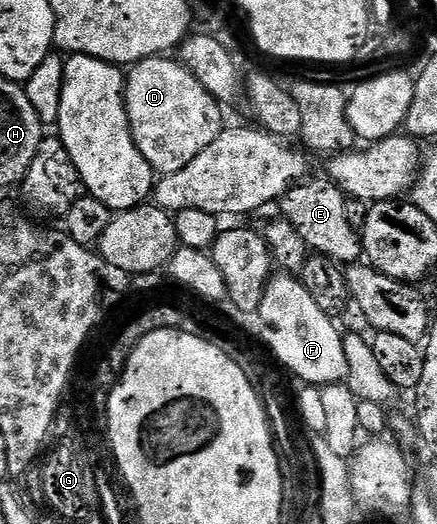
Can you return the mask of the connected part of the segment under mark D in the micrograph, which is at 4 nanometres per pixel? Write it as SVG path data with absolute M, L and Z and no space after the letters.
M156 55L130 66L123 91L133 143L137 143L137 151L145 155L159 175L189 167L225 128L220 102L197 83L186 67L171 59L167 55Z

